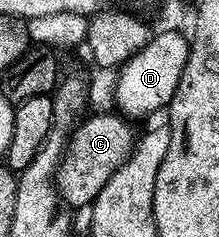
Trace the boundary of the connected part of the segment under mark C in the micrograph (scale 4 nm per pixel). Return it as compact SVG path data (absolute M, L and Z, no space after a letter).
M99 112L89 117L84 124L82 121L72 131L63 153L63 161L55 169L55 188L59 192L59 199L72 209L83 208L86 204L87 207L94 205L105 184L126 162L136 144L137 132L131 129L132 121L111 112Z

